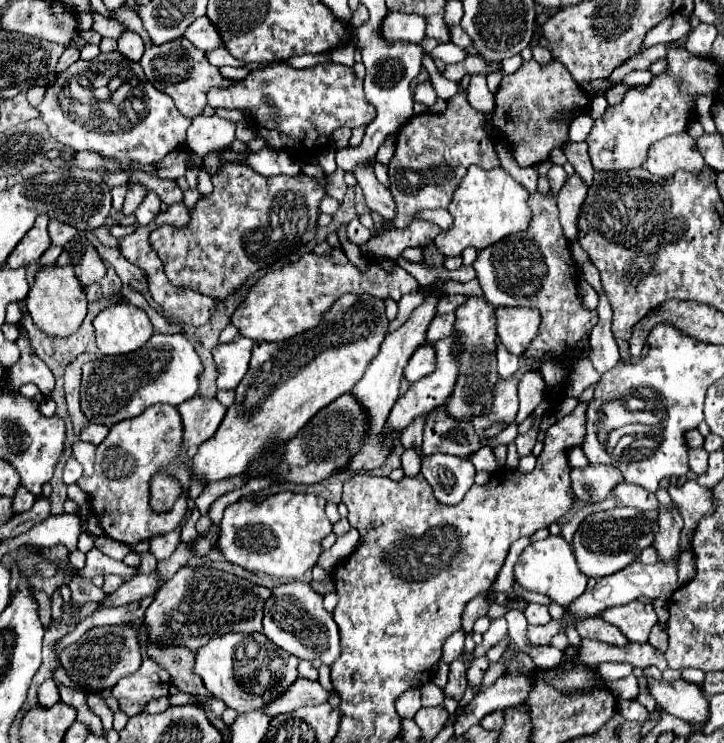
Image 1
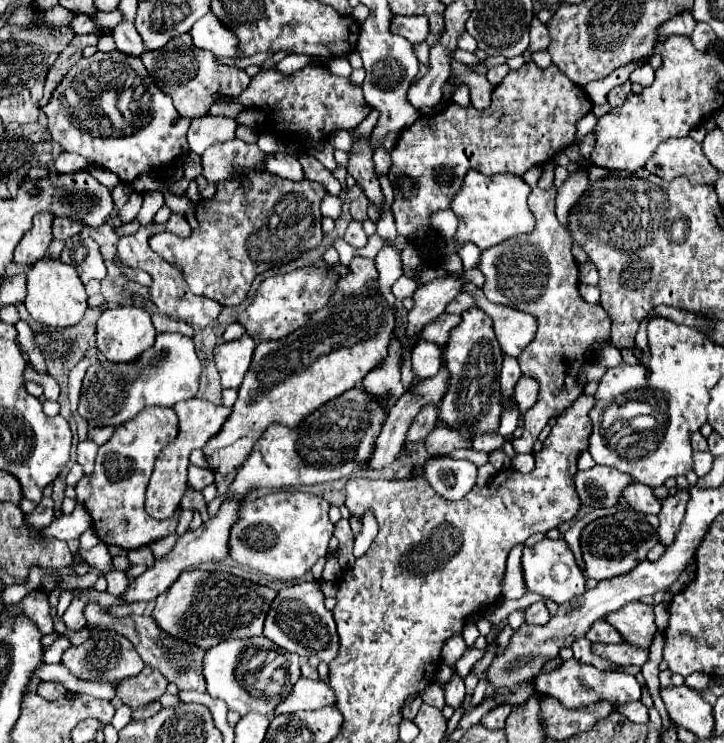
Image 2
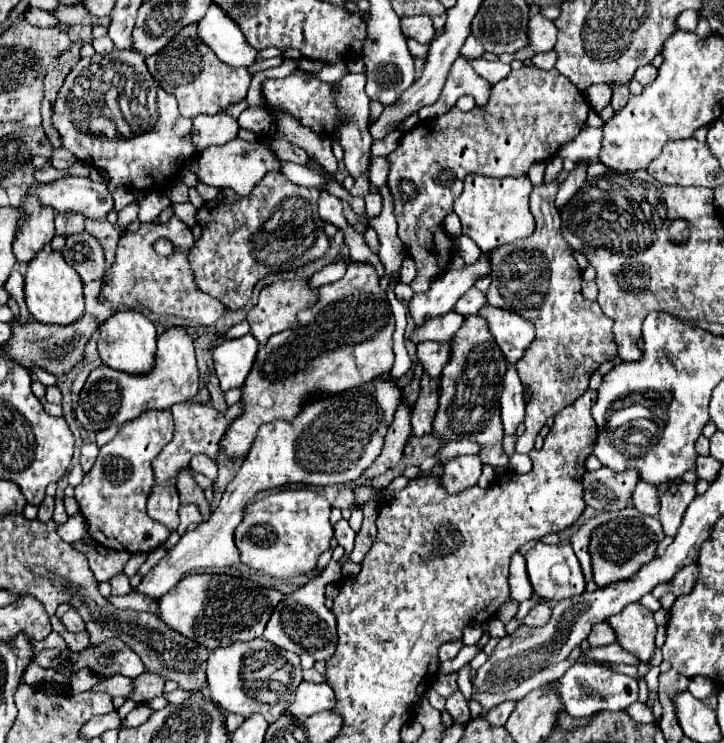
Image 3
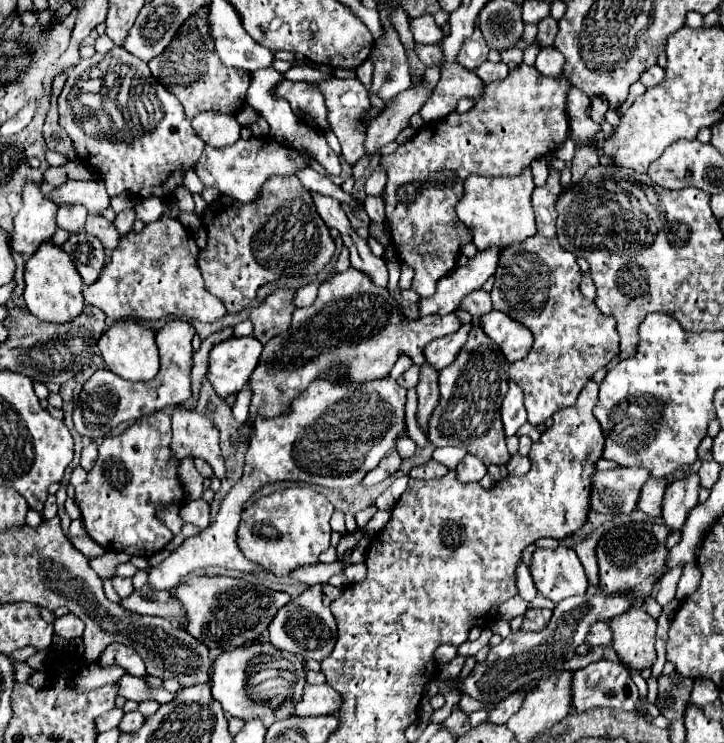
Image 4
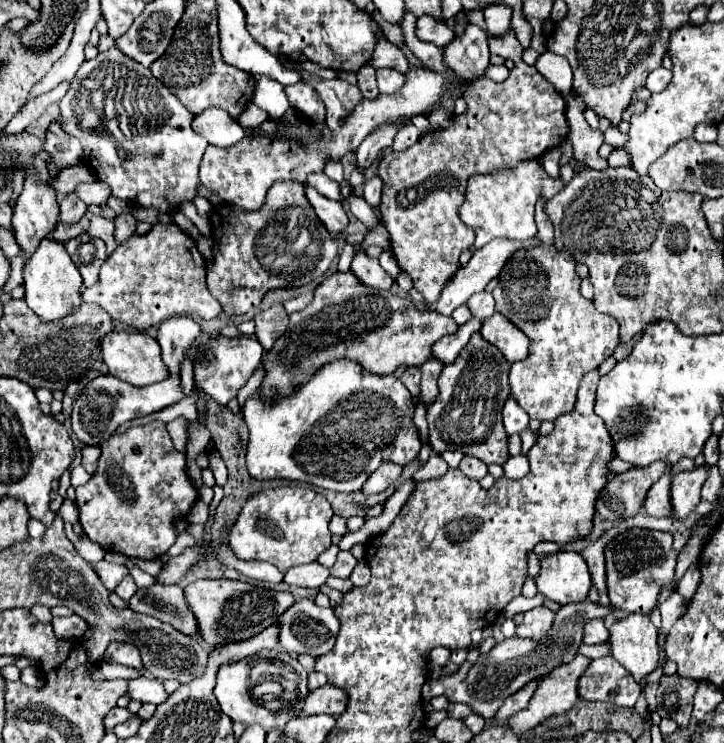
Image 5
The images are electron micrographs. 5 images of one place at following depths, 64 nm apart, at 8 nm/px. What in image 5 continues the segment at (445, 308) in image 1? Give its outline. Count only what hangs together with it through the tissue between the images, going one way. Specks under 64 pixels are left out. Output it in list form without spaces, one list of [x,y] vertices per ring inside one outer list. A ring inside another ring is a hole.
[[[480,292],[480,294],[472,296],[468,300],[468,306],[472,310],[472,316],[476,316],[480,320],[486,320],[494,314],[494,298],[490,292]]]

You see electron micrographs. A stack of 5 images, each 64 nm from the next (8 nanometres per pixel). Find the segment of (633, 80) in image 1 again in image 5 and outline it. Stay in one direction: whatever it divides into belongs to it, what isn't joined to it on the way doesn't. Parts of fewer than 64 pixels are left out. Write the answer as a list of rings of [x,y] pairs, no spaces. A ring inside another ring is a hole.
[[[656,68],[648,74],[648,80],[646,80],[646,88],[650,92],[660,92],[664,90],[664,86],[668,86],[668,82],[672,80],[672,72],[666,70],[666,68]]]

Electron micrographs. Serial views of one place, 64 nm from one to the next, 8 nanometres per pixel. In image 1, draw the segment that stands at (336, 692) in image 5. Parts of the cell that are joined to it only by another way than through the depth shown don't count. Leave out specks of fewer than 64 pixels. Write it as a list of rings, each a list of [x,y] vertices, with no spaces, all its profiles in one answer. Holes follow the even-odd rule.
[[[298,678],[284,694],[274,698],[264,708],[264,712],[268,716],[278,716],[278,714],[284,714],[284,712],[294,712],[296,708],[302,708],[302,706],[324,704],[324,702],[328,702],[328,696],[330,696],[330,692],[324,690],[320,686],[320,682]]]

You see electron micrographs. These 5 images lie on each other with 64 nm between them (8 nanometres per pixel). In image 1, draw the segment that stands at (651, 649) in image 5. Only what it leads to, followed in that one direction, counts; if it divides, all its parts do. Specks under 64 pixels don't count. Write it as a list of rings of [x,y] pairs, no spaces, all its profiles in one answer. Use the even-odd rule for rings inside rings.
[[[628,602],[624,606],[608,608],[602,612],[602,618],[614,624],[630,642],[648,642],[648,634],[656,624],[656,612],[650,602]]]

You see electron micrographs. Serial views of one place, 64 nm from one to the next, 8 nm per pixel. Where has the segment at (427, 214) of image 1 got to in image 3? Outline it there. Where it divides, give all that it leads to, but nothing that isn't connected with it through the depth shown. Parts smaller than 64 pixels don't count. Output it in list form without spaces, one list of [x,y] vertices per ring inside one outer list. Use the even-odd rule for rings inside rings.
[[[452,212],[448,218],[444,219],[444,227],[446,228],[446,232],[450,232],[450,236],[456,240],[458,236],[462,236],[462,228],[460,228],[460,220],[458,220],[458,216]]]

